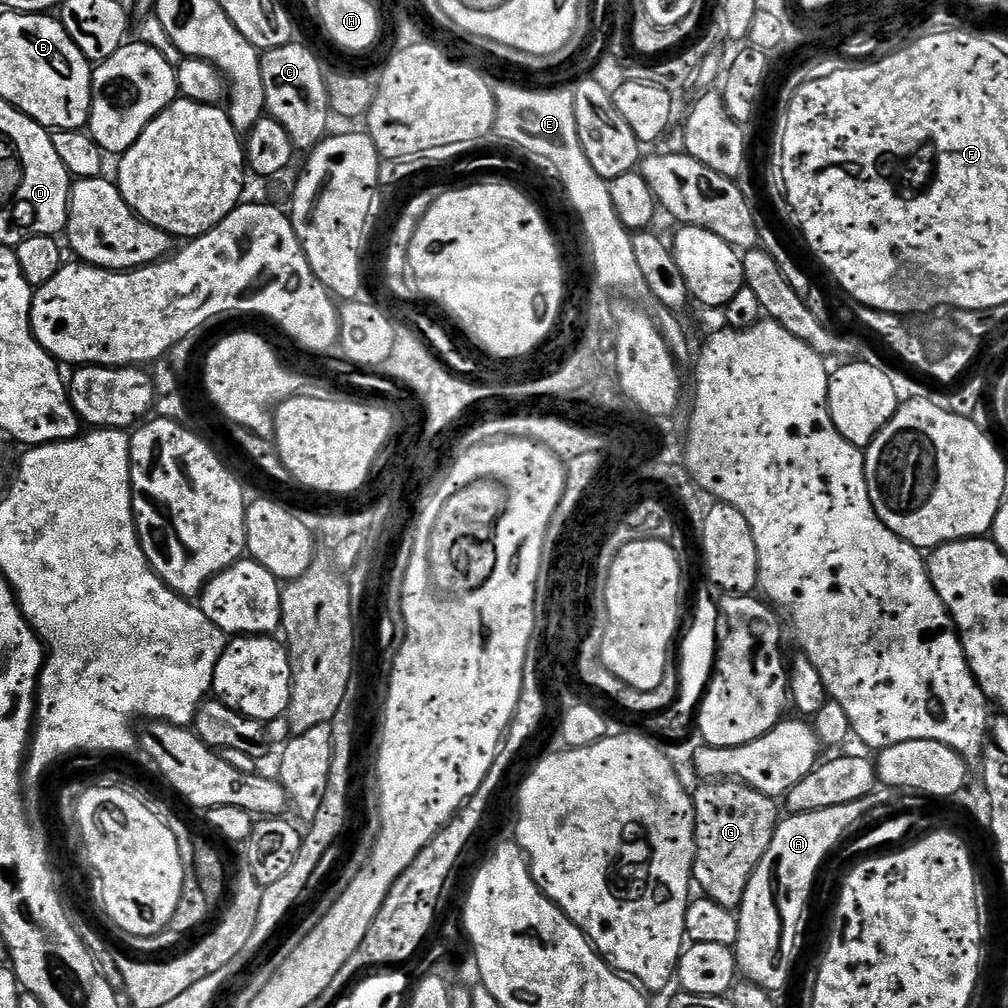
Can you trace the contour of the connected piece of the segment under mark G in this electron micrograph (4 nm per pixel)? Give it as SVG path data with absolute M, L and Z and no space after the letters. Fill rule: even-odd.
M709 780L699 785L700 789L692 792L692 805L694 806L694 814L696 815L696 857L694 858L694 866L692 867L692 879L697 889L701 888L703 895L709 900L718 902L718 906L726 906L733 910L739 909L742 902L742 894L746 894L746 882L750 882L750 874L754 874L754 870L758 866L758 862L762 862L762 854L766 854L766 846L770 846L770 838L774 838L774 830L778 823L778 815L776 816L777 801L773 797L756 792L752 788L746 787L738 780Z

